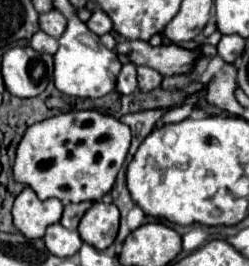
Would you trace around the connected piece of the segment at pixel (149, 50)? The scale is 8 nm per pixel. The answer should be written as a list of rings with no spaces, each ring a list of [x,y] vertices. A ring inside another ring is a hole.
[[[143,40],[121,42],[117,44],[117,52],[125,54],[135,66],[149,66],[157,70],[161,76],[189,72],[193,68],[193,60],[199,56],[199,50],[189,52],[175,44],[151,46]]]

